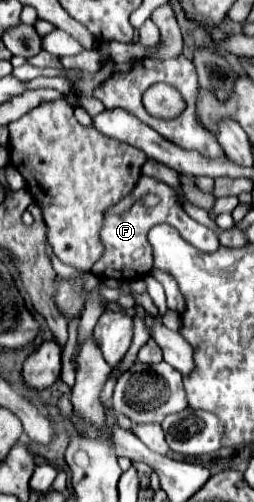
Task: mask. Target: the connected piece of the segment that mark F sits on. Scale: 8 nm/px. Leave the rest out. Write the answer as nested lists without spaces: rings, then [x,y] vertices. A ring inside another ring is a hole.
[[[143,175],[137,187],[131,191],[131,195],[127,195],[123,201],[119,201],[115,207],[107,211],[107,217],[101,229],[101,241],[105,243],[105,253],[91,267],[91,273],[99,279],[115,279],[119,283],[143,279],[145,275],[149,275],[153,269],[153,251],[151,251],[151,245],[147,243],[147,231],[159,223],[167,223],[175,227],[187,243],[191,243],[195,249],[203,253],[213,253],[219,249],[217,235],[205,225],[191,219],[183,211],[175,191],[167,183],[161,183],[153,177]]]

